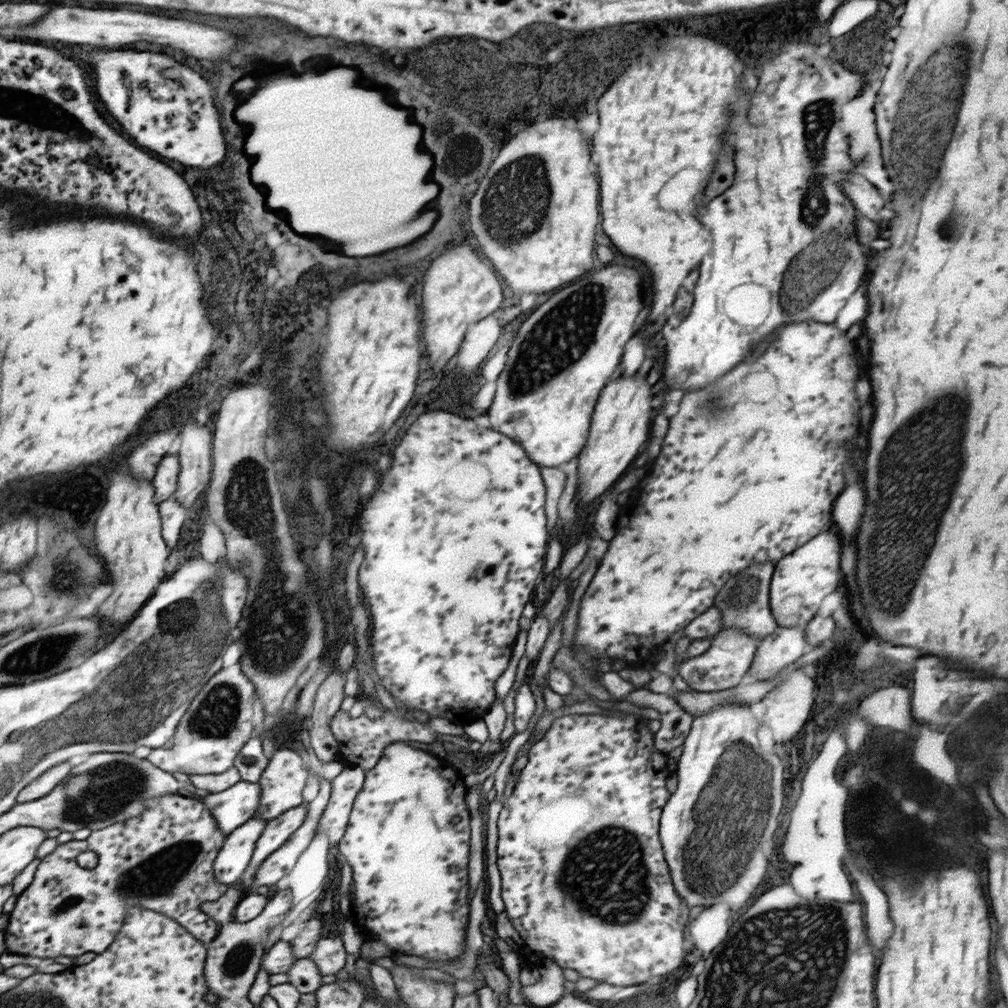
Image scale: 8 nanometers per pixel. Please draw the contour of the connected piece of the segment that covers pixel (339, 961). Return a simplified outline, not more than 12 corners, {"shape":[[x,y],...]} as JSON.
{"shape":[[341,937],[322,938],[310,959],[323,976],[347,964]]}

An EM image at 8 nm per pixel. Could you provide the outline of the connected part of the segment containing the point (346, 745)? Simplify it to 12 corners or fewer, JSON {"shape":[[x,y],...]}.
{"shape":[[339,710],[331,726],[339,762],[369,770],[389,743],[464,736],[445,718],[409,722]]}

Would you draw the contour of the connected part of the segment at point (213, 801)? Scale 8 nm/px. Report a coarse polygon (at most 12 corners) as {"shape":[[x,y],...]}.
{"shape":[[240,780],[193,796],[228,836],[257,816],[263,788]]}

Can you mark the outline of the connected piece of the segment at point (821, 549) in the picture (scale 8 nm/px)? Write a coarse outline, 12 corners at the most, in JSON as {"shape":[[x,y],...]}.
{"shape":[[817,534],[777,562],[773,614],[799,628],[839,580],[839,542]]}

